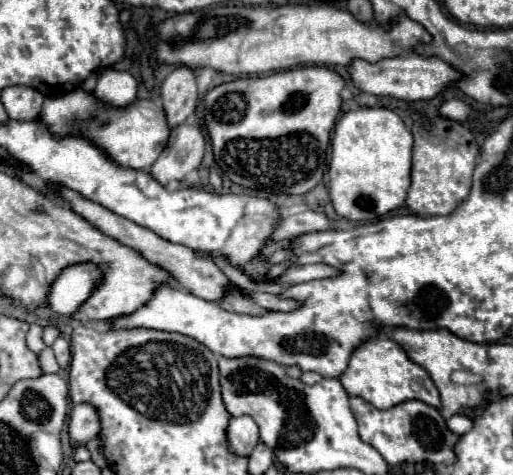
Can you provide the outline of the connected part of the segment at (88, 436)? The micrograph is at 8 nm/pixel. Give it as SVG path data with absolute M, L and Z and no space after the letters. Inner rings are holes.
M75 405L69 415L69 439L73 447L85 445L99 435L99 415L97 411L87 405Z

